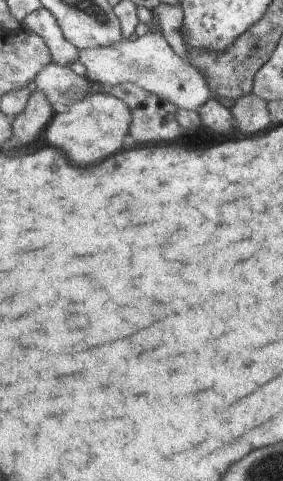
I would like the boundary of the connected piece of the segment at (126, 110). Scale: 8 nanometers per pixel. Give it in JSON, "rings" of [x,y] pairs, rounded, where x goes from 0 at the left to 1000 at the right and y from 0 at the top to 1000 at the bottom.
{"rings":[[[336,191],[265,212],[233,233],[198,235],[155,272],[166,297],[251,324],[265,341],[343,341],[449,308],[459,297],[459,268],[470,233],[445,212],[385,200],[378,191]]]}

